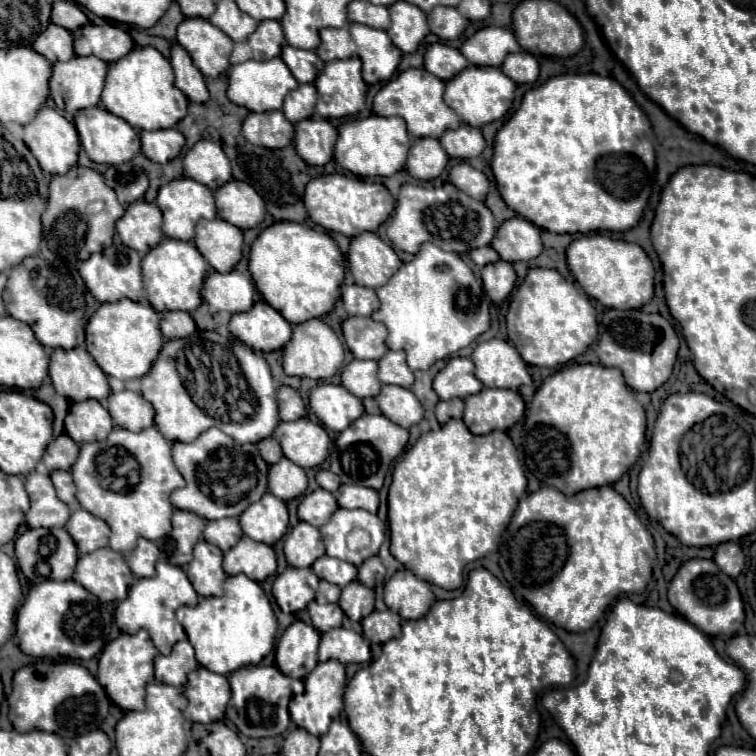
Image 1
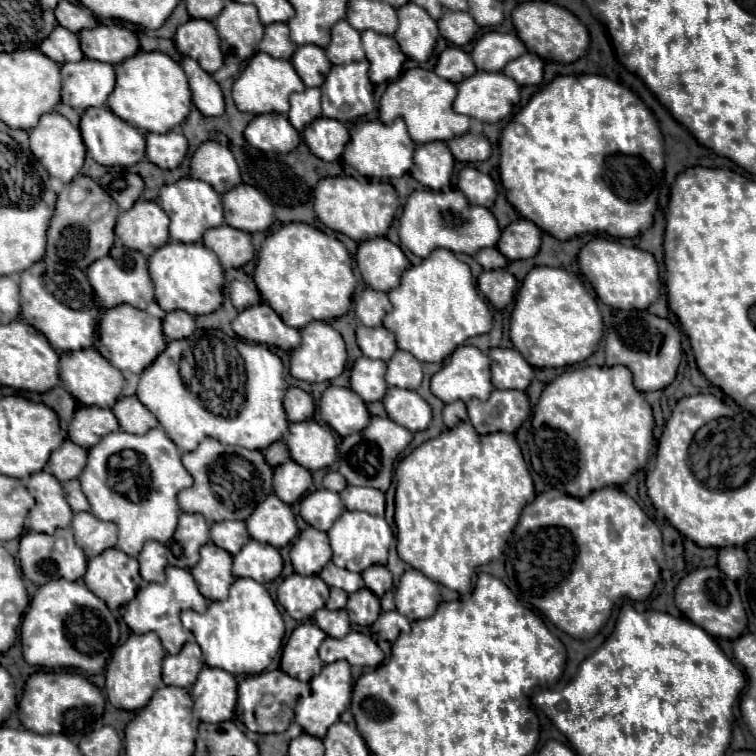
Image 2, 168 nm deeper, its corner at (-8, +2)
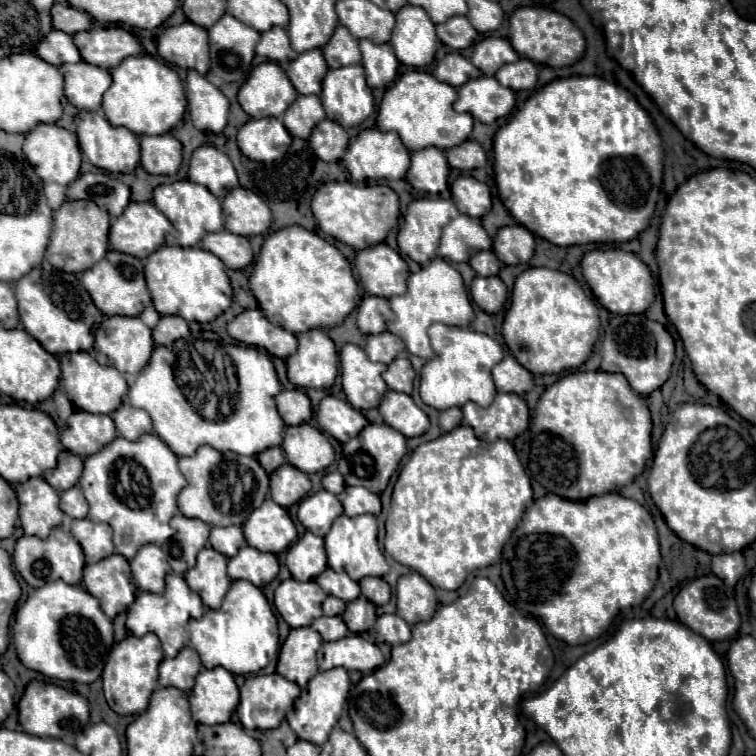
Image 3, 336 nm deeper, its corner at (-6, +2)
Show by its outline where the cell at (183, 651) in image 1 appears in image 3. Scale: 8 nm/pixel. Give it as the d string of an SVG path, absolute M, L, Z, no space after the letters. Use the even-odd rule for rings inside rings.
M182 648L178 656L164 658L160 664L160 686L174 686L180 690L192 690L196 674L202 670L200 656L194 648Z

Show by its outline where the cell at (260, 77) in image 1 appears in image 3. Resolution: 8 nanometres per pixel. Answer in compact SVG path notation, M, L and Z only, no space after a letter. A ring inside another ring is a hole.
M266 62L250 72L250 78L238 92L238 102L252 118L280 118L296 96L286 72L280 66Z

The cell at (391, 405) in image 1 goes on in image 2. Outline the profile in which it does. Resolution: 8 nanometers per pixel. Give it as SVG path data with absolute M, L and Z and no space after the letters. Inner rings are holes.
M388 388L382 402L388 418L404 428L410 428L410 432L426 430L430 426L432 410L418 392L406 388Z

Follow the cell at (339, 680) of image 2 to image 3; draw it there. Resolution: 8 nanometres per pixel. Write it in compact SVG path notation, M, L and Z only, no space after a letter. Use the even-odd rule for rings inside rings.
M332 668L328 672L318 672L314 676L314 680L308 682L306 696L298 698L294 702L294 710L292 710L294 718L286 718L290 728L298 734L300 740L322 746L328 740L330 730L336 726L336 722L340 718L340 712L342 712L342 706L344 706L348 692L350 692L350 678L344 668Z

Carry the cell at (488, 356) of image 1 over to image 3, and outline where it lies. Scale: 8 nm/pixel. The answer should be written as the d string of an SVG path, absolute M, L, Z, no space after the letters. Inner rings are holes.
M506 356L500 364L492 368L492 378L498 392L524 394L534 388L534 376L526 368L520 368L520 364L512 360L512 356Z

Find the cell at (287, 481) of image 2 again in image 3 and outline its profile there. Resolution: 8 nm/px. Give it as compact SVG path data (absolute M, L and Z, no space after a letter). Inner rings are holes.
M290 464L280 466L270 474L270 496L282 508L290 508L310 492L310 480L298 468Z

